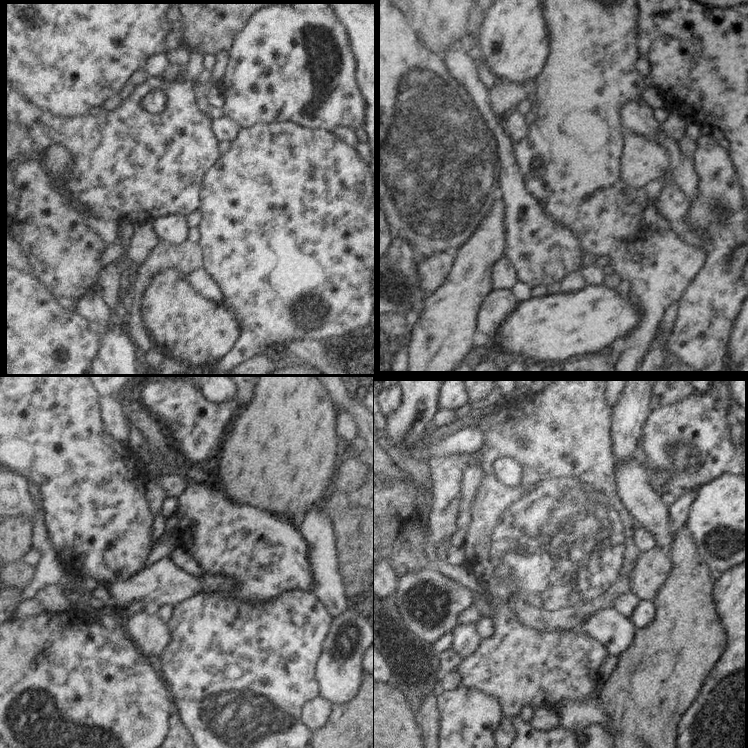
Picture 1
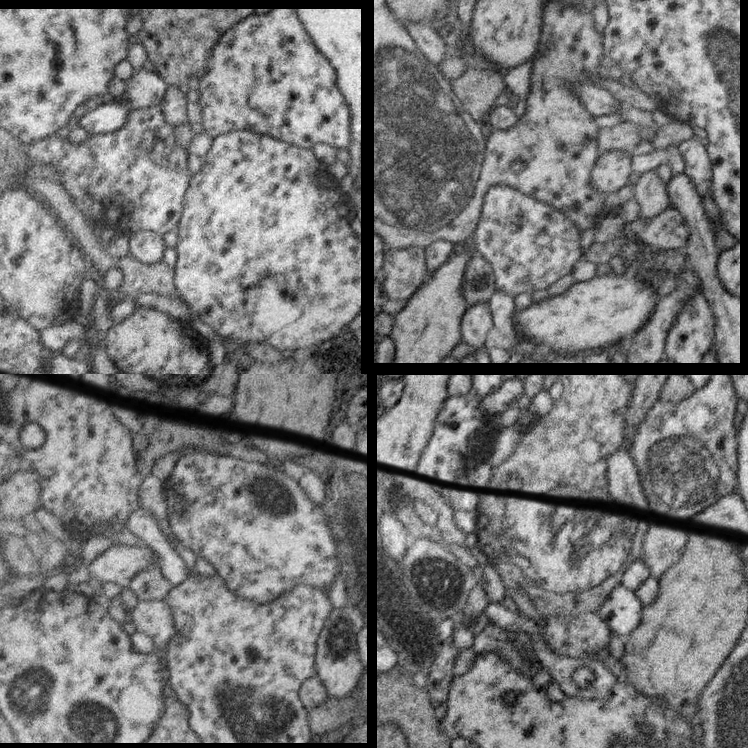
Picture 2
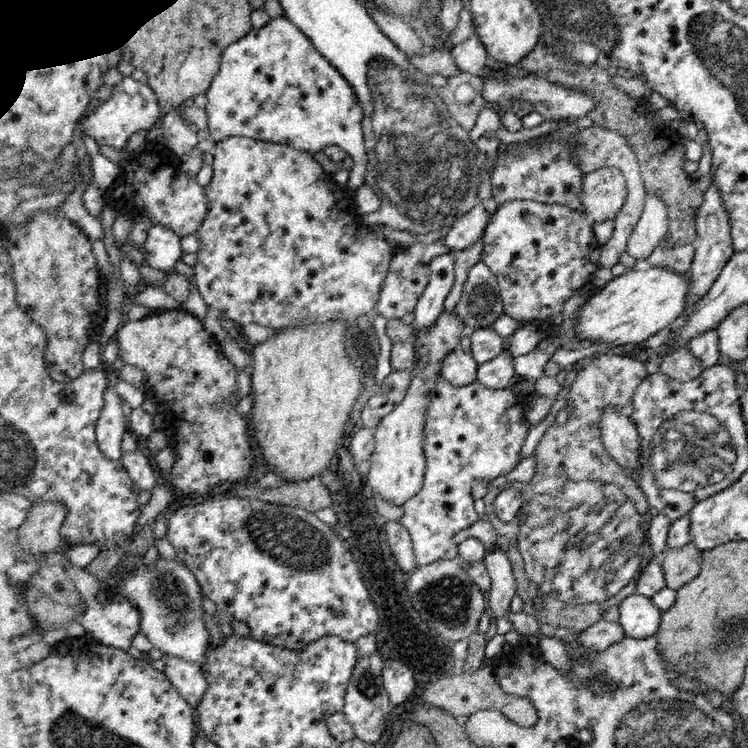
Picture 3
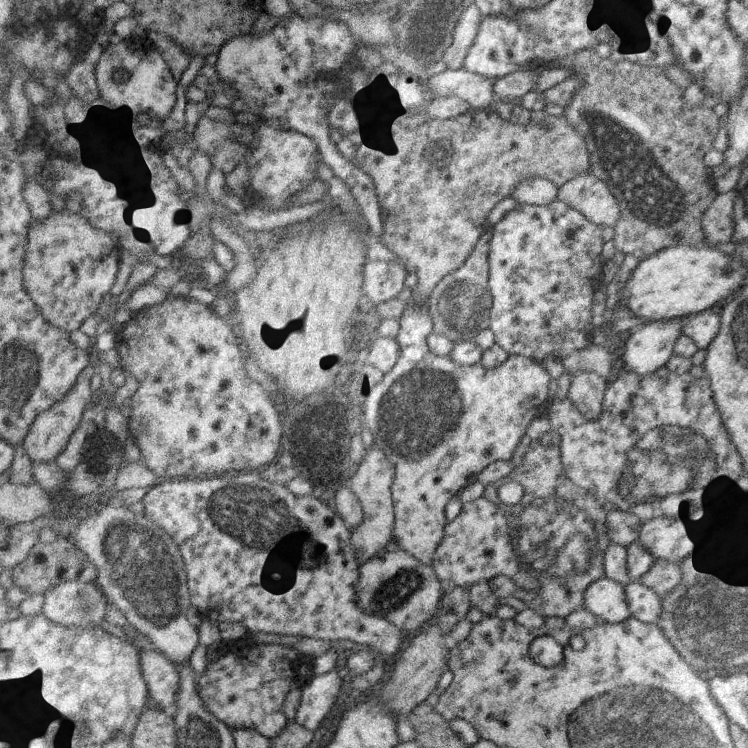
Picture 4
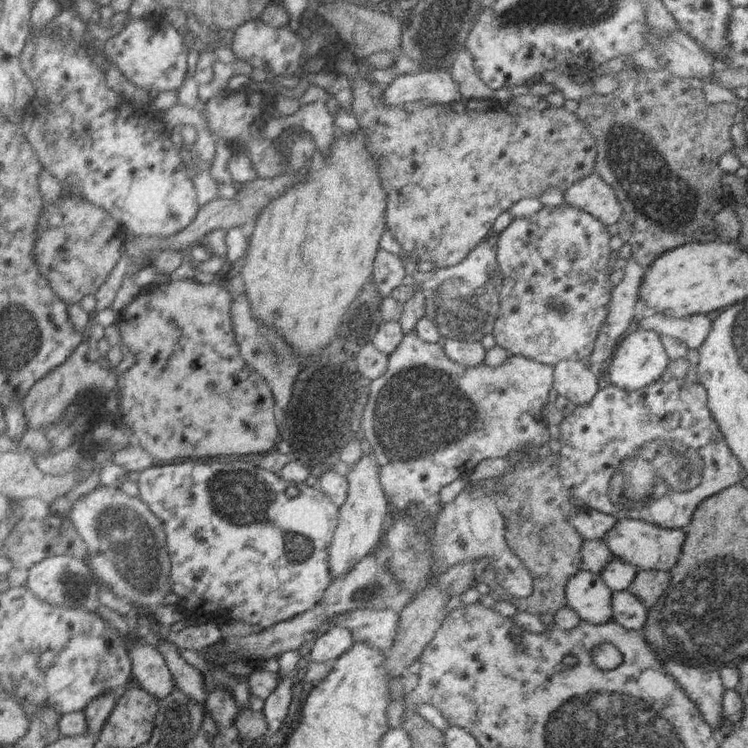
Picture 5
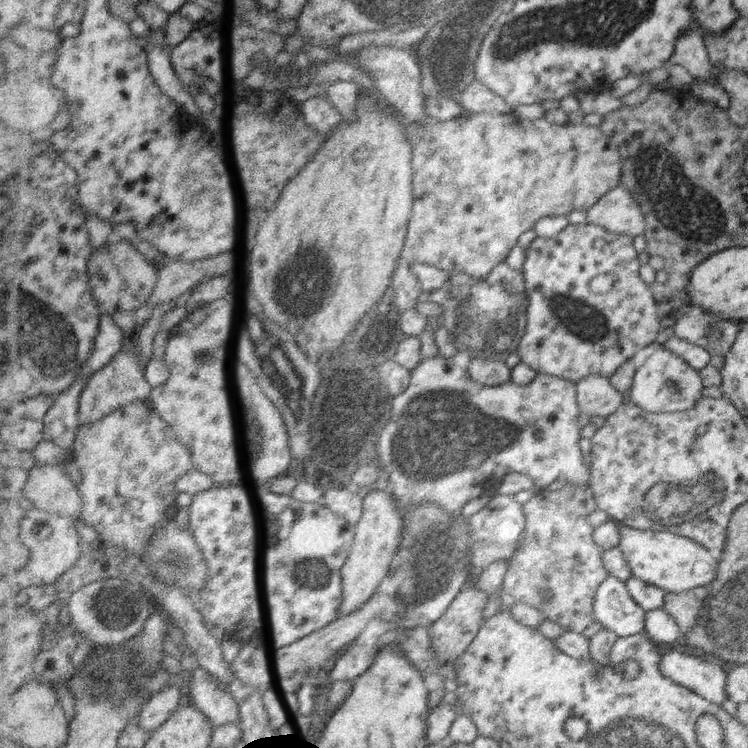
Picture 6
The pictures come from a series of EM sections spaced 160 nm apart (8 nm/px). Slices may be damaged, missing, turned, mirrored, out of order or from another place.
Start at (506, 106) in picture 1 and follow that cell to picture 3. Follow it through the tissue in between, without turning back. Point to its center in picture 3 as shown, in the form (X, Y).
(465, 92)

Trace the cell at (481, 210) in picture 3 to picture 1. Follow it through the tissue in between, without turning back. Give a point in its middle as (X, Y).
(571, 160)

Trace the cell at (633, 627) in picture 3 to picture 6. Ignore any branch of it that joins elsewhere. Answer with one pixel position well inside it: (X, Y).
(615, 610)

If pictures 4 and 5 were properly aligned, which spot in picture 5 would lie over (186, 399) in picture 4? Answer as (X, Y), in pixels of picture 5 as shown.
(183, 381)

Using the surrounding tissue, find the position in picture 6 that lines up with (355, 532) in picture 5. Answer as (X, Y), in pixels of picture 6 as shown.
(375, 552)

